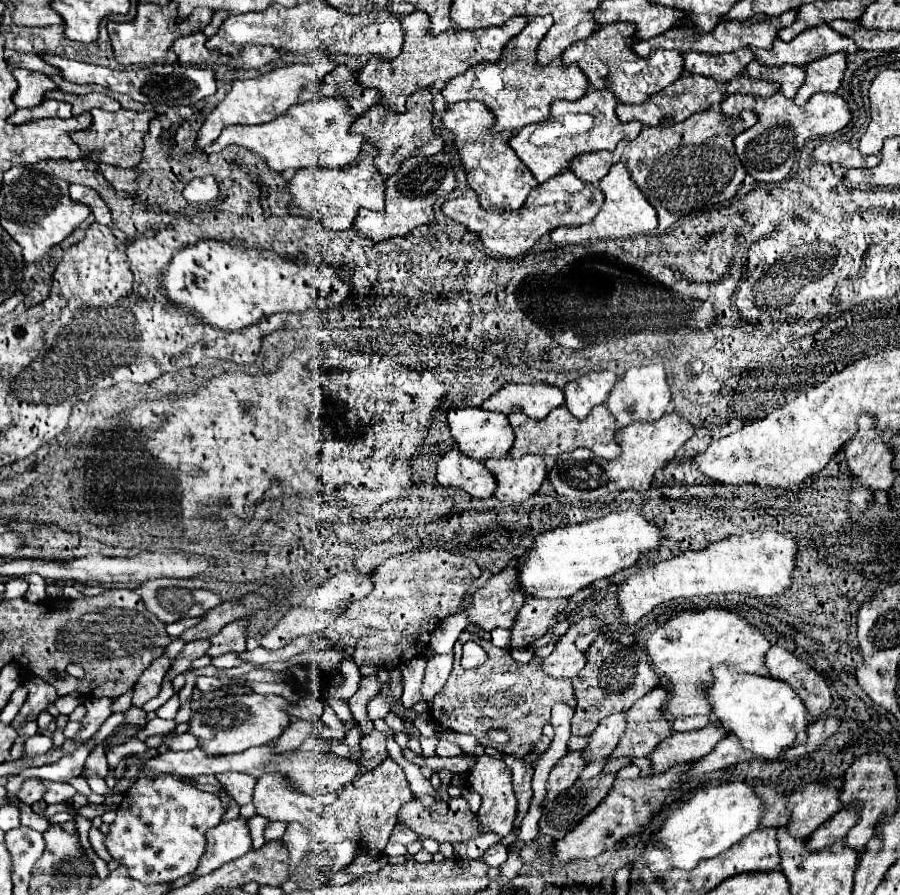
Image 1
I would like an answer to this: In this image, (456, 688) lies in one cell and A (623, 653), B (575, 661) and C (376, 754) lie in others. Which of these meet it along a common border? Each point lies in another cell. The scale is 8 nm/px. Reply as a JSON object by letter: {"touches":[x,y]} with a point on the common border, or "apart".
{"A":{"touches":[574,692]},"B":{"touches":[550,676]},"C":"apart"}

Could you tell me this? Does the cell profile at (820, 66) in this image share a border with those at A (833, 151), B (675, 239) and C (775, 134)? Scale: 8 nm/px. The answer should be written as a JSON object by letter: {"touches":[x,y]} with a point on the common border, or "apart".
{"A":"apart","B":"apart","C":{"touches":[812,95]}}

